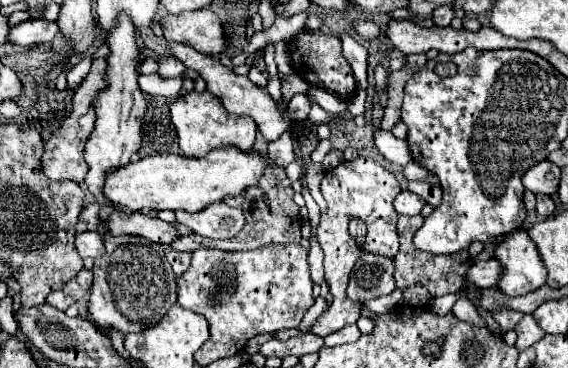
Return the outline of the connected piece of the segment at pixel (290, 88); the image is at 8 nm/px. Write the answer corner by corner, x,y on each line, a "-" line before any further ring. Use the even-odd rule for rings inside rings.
290,73
290,75
282,77
282,97
286,101
290,101
292,95
296,95
296,93
306,93
308,87
310,87
310,83
304,81
298,73

